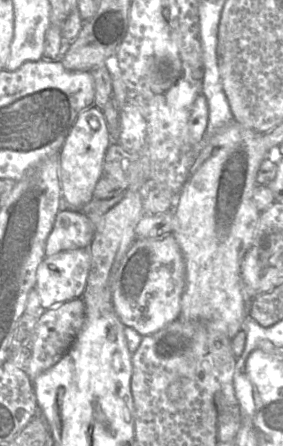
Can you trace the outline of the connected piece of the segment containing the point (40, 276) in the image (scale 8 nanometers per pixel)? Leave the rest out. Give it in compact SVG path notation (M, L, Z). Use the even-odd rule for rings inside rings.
M88 248L45 256L36 271L35 289L44 310L82 298L90 269Z

